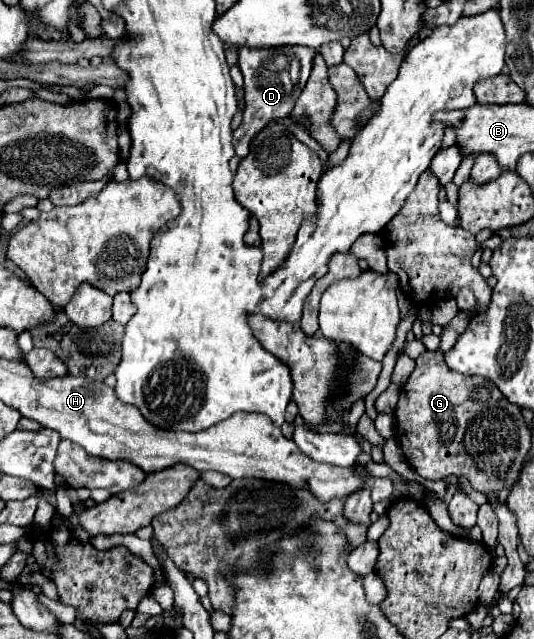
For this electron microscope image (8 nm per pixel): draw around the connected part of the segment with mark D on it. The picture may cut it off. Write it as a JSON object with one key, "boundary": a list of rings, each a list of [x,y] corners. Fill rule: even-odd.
{"boundary":[[[242,49],[238,67],[244,75],[244,93],[246,93],[246,109],[244,121],[238,129],[234,129],[234,151],[238,157],[248,155],[248,147],[256,133],[264,129],[270,119],[288,117],[292,113],[296,99],[300,97],[314,59],[314,49]]]}

